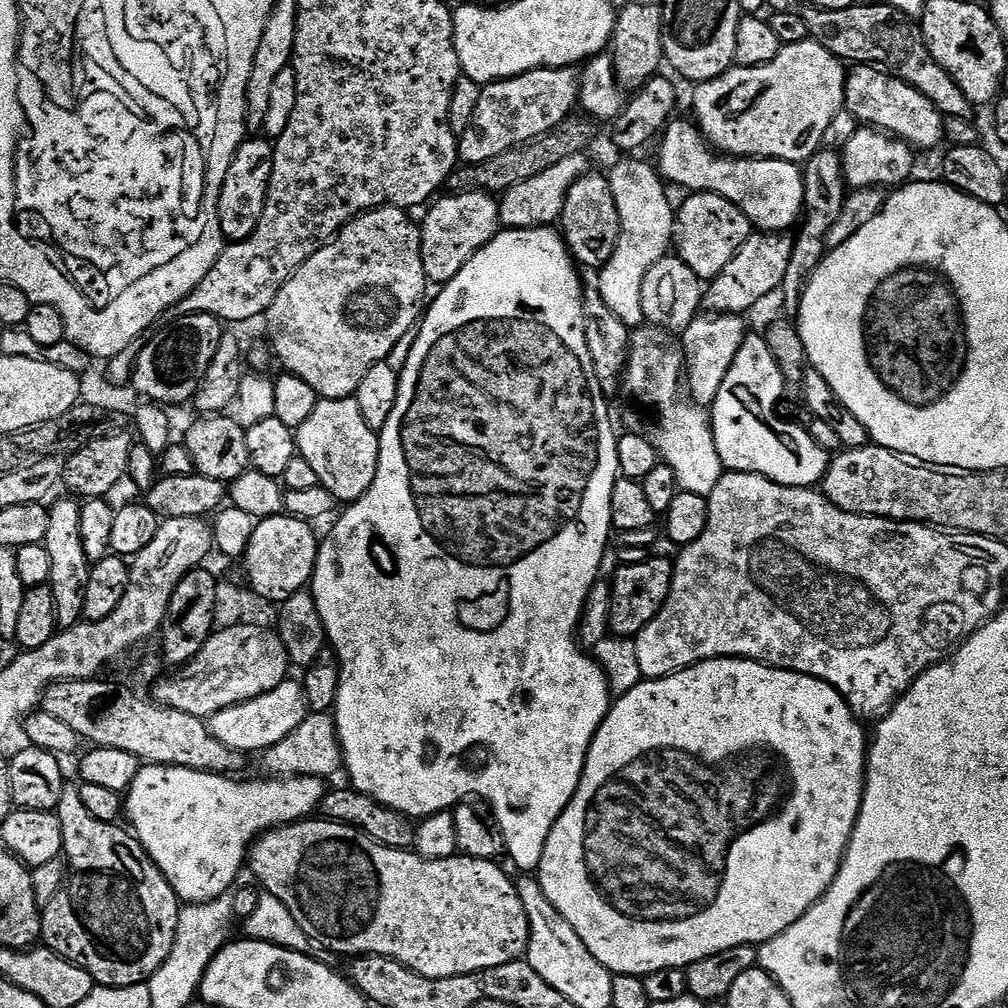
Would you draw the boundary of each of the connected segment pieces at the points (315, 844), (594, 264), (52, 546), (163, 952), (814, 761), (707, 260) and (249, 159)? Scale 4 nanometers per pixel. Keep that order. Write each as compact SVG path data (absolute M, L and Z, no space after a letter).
M305 818L294 824L285 824L283 828L273 828L264 833L250 849L250 868L256 875L255 883L263 891L270 893L290 914L294 914L294 922L302 926L308 939L329 948L332 952L352 952L356 956L388 956L405 964L410 971L417 972L431 980L465 976L471 972L484 972L488 968L497 968L521 959L528 950L528 919L522 906L522 900L516 889L513 877L508 877L495 860L479 860L463 854L457 854L445 860L428 860L412 850L382 846L377 840L370 839L365 832L358 828L351 828L345 824L337 824L335 820L323 818Z
M589 170L579 176L570 186L566 194L566 202L562 206L562 214L558 221L559 231L564 237L568 251L577 265L593 270L604 267L610 258L614 258L614 250L620 237L620 219L618 206L614 202L614 190L610 190L610 182L602 171Z
M76 498L67 499L60 500L56 505L48 508L50 527L46 530L46 538L43 543L45 550L50 554L48 587L54 594L56 622L61 629L72 628L83 619L90 567L90 561L82 550L81 501Z
M64 787L62 798L58 798L58 806L55 813L62 826L62 842L64 843L62 856L66 861L66 875L64 877L64 885L58 890L58 894L54 894L52 901L42 909L40 934L43 947L50 949L51 952L58 953L62 958L69 960L71 964L77 964L79 968L89 972L93 981L101 988L125 988L126 986L134 986L135 984L149 981L151 976L155 974L155 971L166 962L167 955L171 952L176 927L179 922L179 914L182 909L180 897L176 895L176 891L170 886L170 882L166 882L162 870L158 870L156 863L146 854L146 850L137 842L135 836L132 835L127 827L121 826L119 823L107 824L106 822L98 822L98 818L94 818L90 814L90 810L86 810L86 806L82 806L79 787Z
M722 656L715 660L704 660L700 664L691 664L690 667L683 668L681 672L675 672L657 680L641 680L640 684L634 686L624 696L619 697L609 707L606 718L600 723L600 729L597 730L596 737L592 740L576 792L566 806L566 810L558 818L558 822L550 830L548 840L544 844L542 862L538 869L538 879L546 898L552 903L554 910L558 910L558 914L562 914L562 918L566 918L566 922L570 922L570 926L576 928L578 938L582 938L582 942L586 942L586 950L590 950L590 954L594 954L594 958L598 958L598 962L602 962L602 966L606 966L609 972L617 976L643 978L649 976L654 970L687 969L688 965L698 962L702 958L722 954L722 950L730 950L747 944L759 946L768 940L773 940L775 936L782 934L790 926L794 926L794 922L798 922L798 918L802 918L802 914L809 912L822 899L826 890L834 882L840 869L840 863L844 861L844 851L848 849L848 843L864 801L864 778L870 740L867 735L864 737L863 727L865 728L865 725L852 713L850 706L838 694L838 690L834 690L834 686L813 676L788 672L785 668L771 668L768 664L759 664L757 660L738 660L730 656Z
M693 192L685 197L675 209L674 252L701 281L711 282L718 273L726 270L726 262L730 262L753 235L754 226L741 208L716 192Z
M245 138L234 154L230 170L227 171L222 184L221 194L214 200L217 206L216 219L221 224L225 241L245 240L258 226L268 197L268 183L272 177L273 147L273 141L268 138Z

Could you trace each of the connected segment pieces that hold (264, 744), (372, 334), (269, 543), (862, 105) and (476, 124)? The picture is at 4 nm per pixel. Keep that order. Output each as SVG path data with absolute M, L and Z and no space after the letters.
M289 678L258 698L250 698L246 702L215 712L210 718L210 727L212 736L218 738L218 742L226 742L226 746L245 754L263 754L282 742L282 738L294 734L294 730L302 726L308 715L310 709L308 699L304 697L303 683L299 679Z
M373 208L372 211L357 216L356 219L345 224L323 248L319 248L305 264L298 269L286 282L286 286L282 286L282 290L278 290L278 298L274 298L274 302L266 313L266 321L268 320L268 340L271 351L280 359L280 364L285 373L302 378L302 382L306 382L316 392L317 397L326 400L347 400L355 393L356 387L362 382L362 378L366 374L366 370L370 370L370 366L385 363L387 356L390 354L403 335L409 334L417 327L418 321L422 316L422 309L425 307L426 299L424 295L430 289L430 281L428 275L424 272L422 266L422 254L420 253L420 229L414 223L408 221L409 213L403 208Z
M287 514L271 516L257 523L254 538L242 557L242 564L248 571L247 587L264 599L283 602L296 592L303 592L309 587L316 569L318 536L311 523L299 520Z
M857 63L852 69L847 73L844 107L847 112L856 116L861 125L888 132L911 144L916 150L936 148L940 143L945 143L946 117L926 94L920 93L914 86L908 85L906 81L900 80L896 74L883 67Z
M575 67L535 68L520 76L483 85L474 118L470 118L470 126L458 136L459 159L464 164L486 162L530 138L538 138L538 134L554 130L554 126L573 115L579 94L580 77Z

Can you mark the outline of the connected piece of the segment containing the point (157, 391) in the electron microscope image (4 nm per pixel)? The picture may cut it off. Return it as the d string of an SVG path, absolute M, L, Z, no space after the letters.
M190 312L177 317L165 328L157 327L151 333L153 336L149 335L143 341L145 344L139 349L130 381L131 387L136 387L145 401L161 406L188 404L193 399L201 378L218 350L219 340L226 333L221 321L205 312Z

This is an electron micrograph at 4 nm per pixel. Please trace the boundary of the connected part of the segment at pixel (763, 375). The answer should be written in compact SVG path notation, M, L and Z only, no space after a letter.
M760 334L745 335L734 362L710 405L714 444L725 469L733 472L757 472L760 476L770 478L787 488L811 488L823 481L830 456L822 450L822 446L818 446L818 442L814 442L807 427L800 425L799 428L776 413L776 407L779 406L784 392L786 385L782 370L770 352L765 337Z

